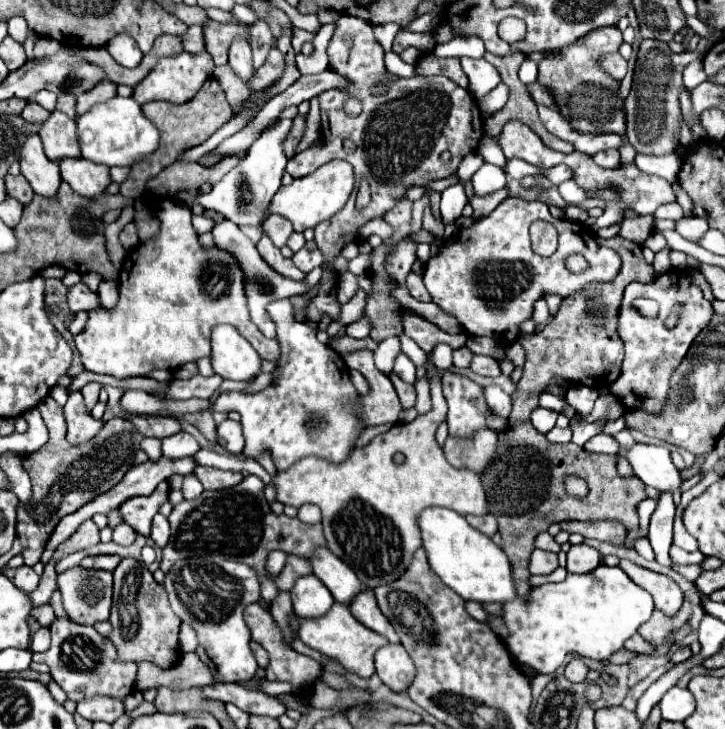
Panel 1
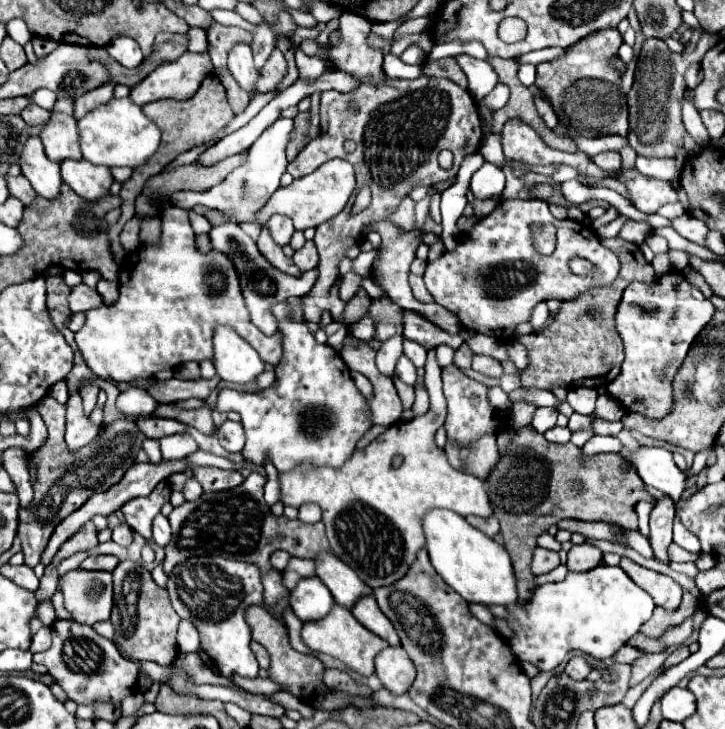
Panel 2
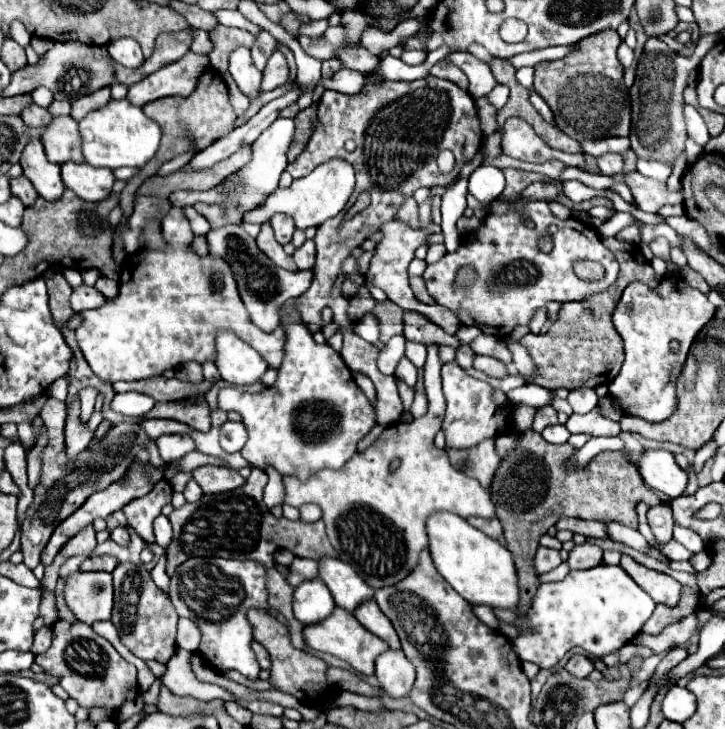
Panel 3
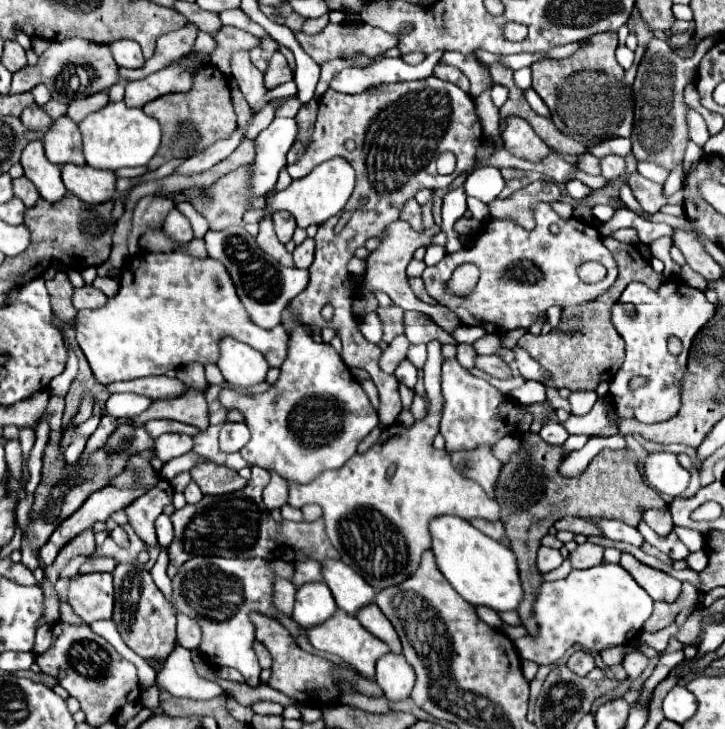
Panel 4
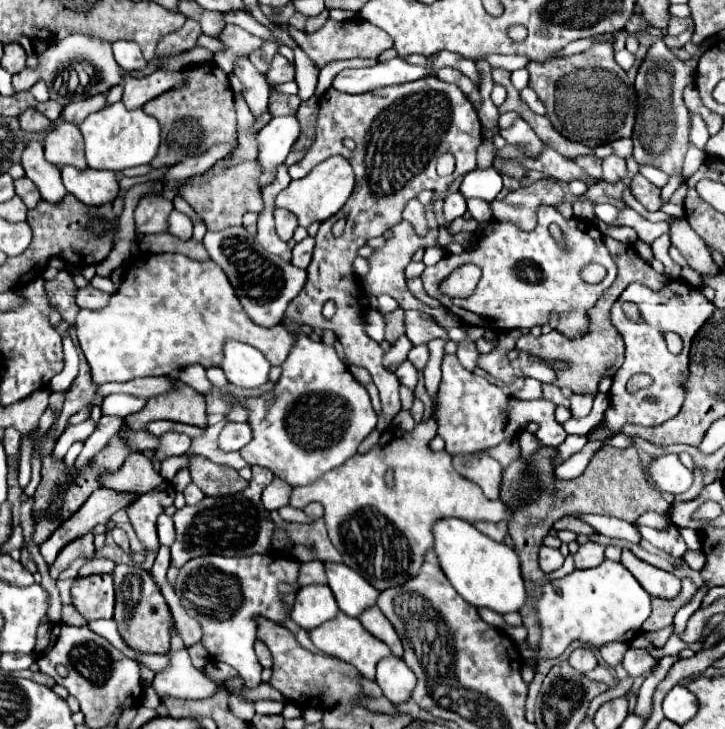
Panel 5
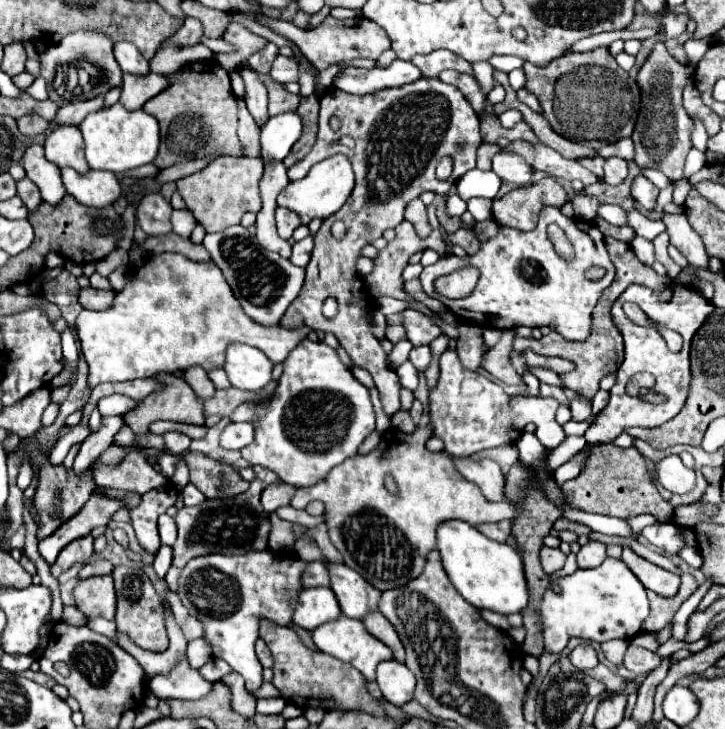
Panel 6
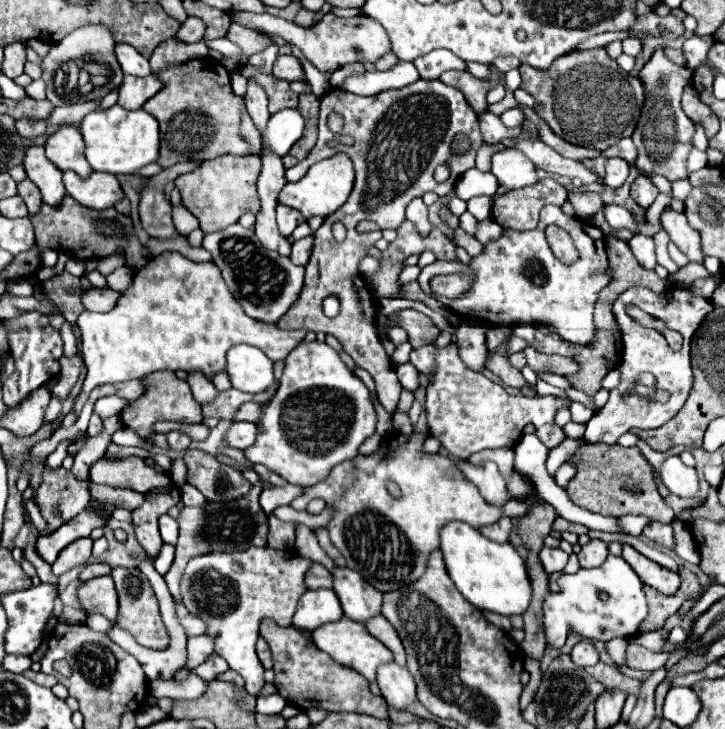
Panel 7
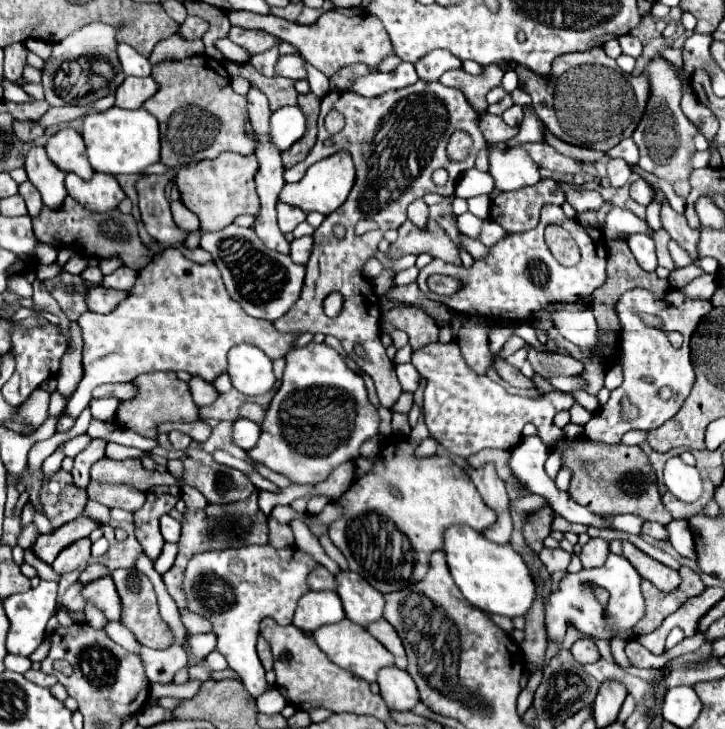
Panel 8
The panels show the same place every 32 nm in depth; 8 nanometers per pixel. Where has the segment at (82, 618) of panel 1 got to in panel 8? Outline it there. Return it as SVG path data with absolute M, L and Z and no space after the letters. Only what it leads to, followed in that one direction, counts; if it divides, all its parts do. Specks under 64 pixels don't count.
M110 576L84 584L82 598L86 604L94 604L108 620L120 620L120 596Z

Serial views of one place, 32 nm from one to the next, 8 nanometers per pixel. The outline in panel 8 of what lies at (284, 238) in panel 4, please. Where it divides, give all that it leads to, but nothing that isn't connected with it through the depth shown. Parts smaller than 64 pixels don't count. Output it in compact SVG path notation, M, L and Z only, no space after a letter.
M278 202L278 226L282 230L282 234L292 232L300 222L306 220L306 214L302 210L296 210L294 206L288 206L284 202Z

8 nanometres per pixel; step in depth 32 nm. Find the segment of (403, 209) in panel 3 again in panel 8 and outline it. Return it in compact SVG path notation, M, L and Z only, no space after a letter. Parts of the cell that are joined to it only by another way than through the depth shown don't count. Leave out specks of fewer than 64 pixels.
M414 200L408 206L408 216L412 216L412 222L420 229L426 229L428 222L428 206L424 200Z

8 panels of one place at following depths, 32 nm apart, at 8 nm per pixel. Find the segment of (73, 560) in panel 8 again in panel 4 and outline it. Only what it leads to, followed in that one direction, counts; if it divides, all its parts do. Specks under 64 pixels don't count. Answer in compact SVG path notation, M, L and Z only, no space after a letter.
M90 528L90 530L80 532L80 536L72 538L72 542L68 542L68 546L64 546L64 550L60 550L60 554L56 556L56 560L50 566L46 566L46 578L48 578L48 582L56 584L60 570L68 564L70 558L74 558L74 556L92 556L94 548L96 548L94 530Z

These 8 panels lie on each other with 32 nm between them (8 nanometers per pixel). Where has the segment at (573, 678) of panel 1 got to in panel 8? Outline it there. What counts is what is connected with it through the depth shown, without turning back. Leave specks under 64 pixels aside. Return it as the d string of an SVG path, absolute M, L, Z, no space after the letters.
M580 638L580 640L572 646L572 656L574 656L574 660L576 660L578 664L582 664L582 666L600 660L598 648L596 648L596 644L594 644L592 638Z

